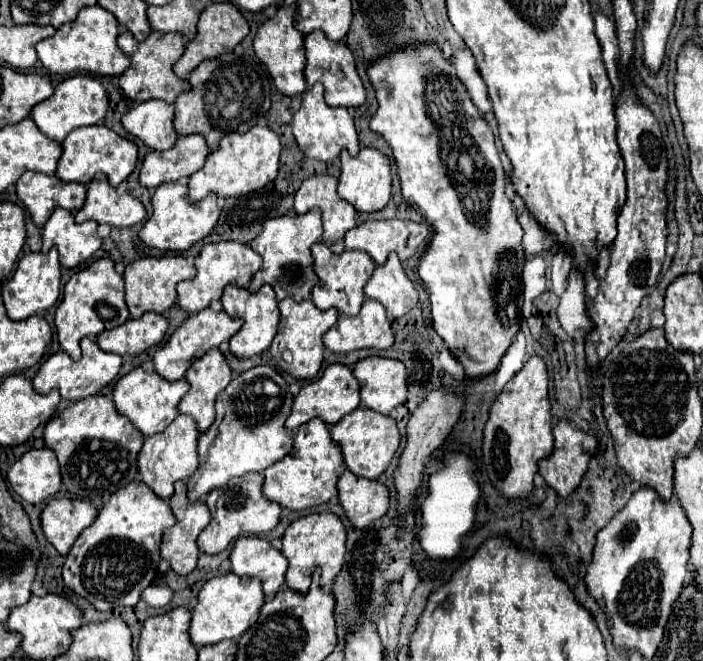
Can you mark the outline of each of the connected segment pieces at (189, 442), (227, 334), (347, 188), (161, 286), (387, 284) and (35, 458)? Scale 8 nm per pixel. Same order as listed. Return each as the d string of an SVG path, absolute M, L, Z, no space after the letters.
M179 414L165 432L159 432L151 438L145 438L145 444L139 452L139 474L141 480L155 490L163 500L169 500L173 494L173 484L177 480L189 478L197 466L199 466L199 456L197 456L197 440L199 440L199 428L195 426L195 420L187 414Z
M203 308L199 314L191 314L173 334L171 338L155 352L155 370L159 372L159 376L163 376L165 380L181 380L185 376L185 372L189 370L189 366L193 364L193 360L201 358L207 350L217 348L221 342L229 340L239 328L243 326L241 318L231 318L227 312L215 312L211 308Z
M361 148L357 156L349 156L347 150L341 154L341 178L339 196L355 206L357 212L377 212L385 208L391 196L391 164L389 158L377 148Z
M163 256L163 258L141 258L125 268L125 298L131 318L141 318L145 312L167 312L177 302L175 286L181 280L195 278L195 266L183 256Z
M389 254L387 262L375 268L365 286L365 294L381 302L391 318L405 316L419 300L419 292L407 278L397 254Z
M33 448L7 472L11 488L27 502L37 504L53 498L61 488L61 470L51 448Z

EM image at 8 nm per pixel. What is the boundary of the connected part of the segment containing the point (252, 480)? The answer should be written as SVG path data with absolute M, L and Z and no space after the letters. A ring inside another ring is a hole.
M263 472L243 474L239 478L233 478L227 486L223 486L223 490L211 490L211 494L207 496L211 522L199 534L199 540L197 540L201 552L205 554L223 552L235 538L265 534L279 524L279 518L281 518L279 502L271 502L263 498L261 488L263 488Z

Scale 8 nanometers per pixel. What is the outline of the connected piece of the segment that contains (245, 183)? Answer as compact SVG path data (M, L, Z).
M253 126L245 134L227 134L221 140L219 150L207 156L207 162L189 178L191 202L203 200L209 192L217 192L219 198L243 196L255 192L275 180L279 170L281 142L277 134L267 126Z

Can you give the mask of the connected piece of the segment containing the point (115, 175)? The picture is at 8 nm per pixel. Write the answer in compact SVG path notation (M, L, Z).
M105 124L85 126L69 132L69 136L63 140L63 154L59 158L59 166L55 174L65 182L89 184L97 172L105 172L109 176L109 184L119 186L135 170L137 156L139 156L139 148L133 140L119 136Z

